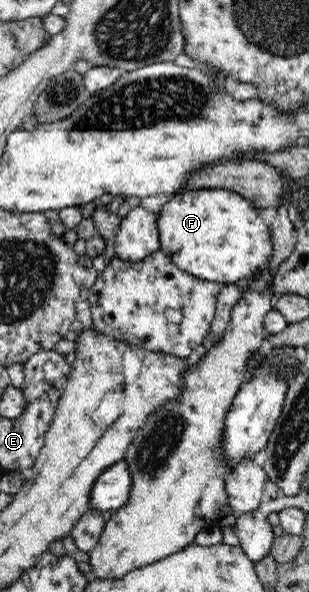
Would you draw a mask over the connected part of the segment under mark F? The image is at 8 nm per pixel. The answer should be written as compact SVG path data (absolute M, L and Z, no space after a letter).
M227 189L185 190L172 195L158 214L158 227L160 227L160 250L164 251L178 268L202 280L223 285L232 284L264 270L274 256L272 230L262 219L260 209L244 196Z

